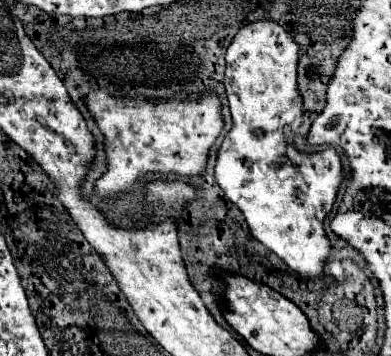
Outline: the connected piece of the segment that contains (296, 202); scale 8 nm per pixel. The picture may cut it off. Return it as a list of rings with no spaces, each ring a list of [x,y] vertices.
[[[271,19],[245,25],[227,47],[225,95],[229,101],[233,127],[219,147],[215,181],[223,189],[227,199],[241,209],[251,235],[257,241],[277,253],[303,279],[319,279],[323,275],[323,263],[331,251],[329,239],[323,231],[323,219],[335,203],[337,187],[343,181],[343,169],[335,149],[307,155],[299,153],[293,145],[293,131],[301,125],[303,115],[297,91],[297,53],[299,45],[295,43],[295,39],[291,39],[291,35],[283,27],[279,27],[279,23],[271,23]]]

